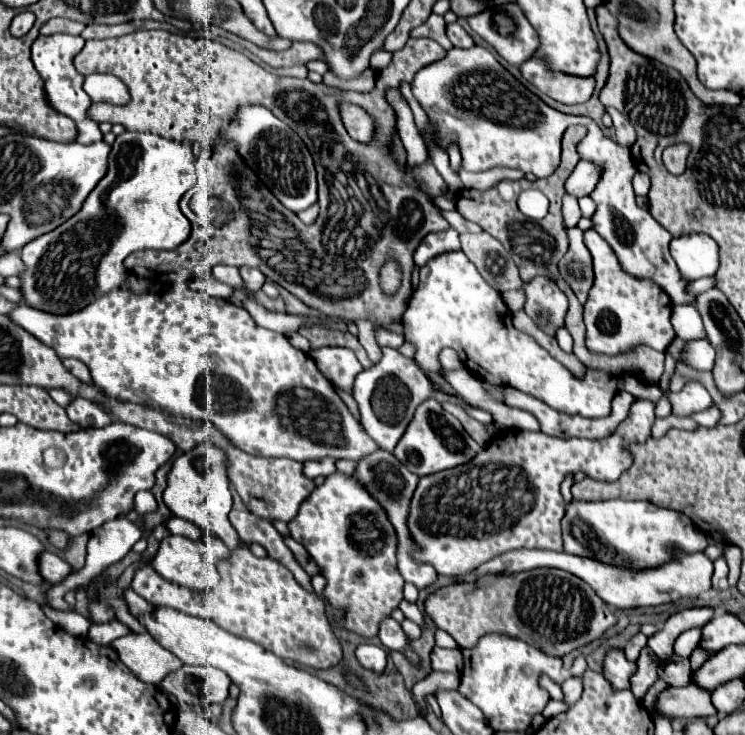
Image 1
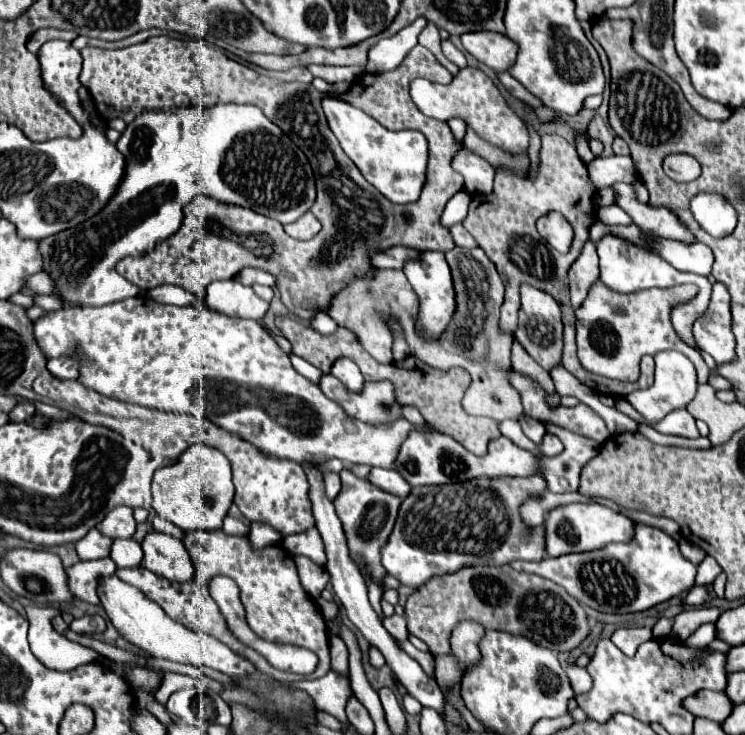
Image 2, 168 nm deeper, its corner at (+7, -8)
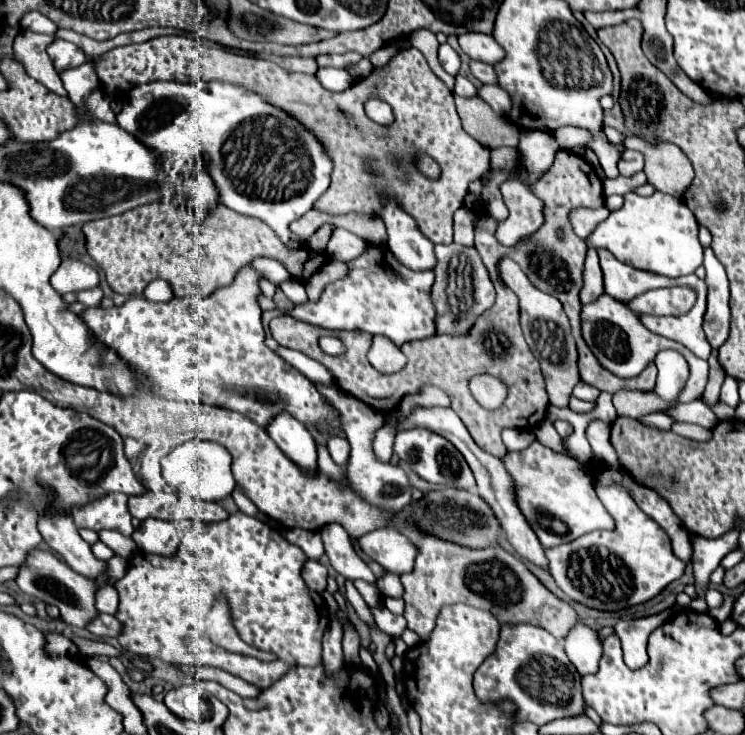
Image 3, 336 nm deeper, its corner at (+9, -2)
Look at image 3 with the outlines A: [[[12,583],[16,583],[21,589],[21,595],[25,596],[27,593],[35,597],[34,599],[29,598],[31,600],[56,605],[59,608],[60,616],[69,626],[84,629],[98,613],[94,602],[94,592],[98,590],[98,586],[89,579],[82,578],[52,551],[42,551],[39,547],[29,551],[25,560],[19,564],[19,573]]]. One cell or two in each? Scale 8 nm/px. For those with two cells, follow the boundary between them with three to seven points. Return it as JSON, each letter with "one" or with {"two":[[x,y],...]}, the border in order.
{"A":"one"}

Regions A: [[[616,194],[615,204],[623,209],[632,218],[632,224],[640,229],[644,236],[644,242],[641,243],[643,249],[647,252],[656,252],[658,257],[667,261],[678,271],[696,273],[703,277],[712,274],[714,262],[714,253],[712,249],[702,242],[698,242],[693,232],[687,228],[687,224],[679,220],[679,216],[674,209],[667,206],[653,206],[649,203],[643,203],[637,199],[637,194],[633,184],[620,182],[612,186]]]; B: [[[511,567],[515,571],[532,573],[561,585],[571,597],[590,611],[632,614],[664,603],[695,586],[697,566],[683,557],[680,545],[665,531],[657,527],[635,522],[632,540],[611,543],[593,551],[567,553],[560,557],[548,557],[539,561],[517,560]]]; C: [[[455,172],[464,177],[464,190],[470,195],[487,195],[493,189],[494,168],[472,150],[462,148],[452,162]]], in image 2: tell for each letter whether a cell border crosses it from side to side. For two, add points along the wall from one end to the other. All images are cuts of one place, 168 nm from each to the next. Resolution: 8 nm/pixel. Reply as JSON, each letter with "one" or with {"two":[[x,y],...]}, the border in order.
{"A":{"two":[[698,242],[686,244],[669,238],[657,239],[652,244],[654,251]]},"B":"one","C":"one"}

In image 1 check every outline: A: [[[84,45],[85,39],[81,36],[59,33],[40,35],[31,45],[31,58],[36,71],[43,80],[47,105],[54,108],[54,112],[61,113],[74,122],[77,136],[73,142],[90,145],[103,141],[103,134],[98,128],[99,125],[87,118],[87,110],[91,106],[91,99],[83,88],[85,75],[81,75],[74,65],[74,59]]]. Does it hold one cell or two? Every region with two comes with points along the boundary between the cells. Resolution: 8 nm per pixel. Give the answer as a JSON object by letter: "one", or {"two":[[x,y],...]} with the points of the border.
{"A":"one"}

